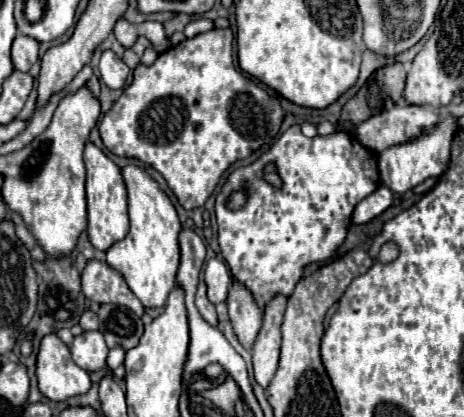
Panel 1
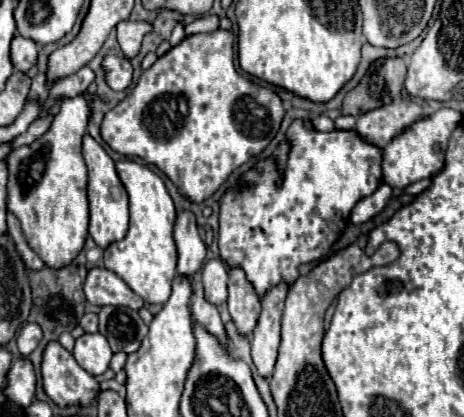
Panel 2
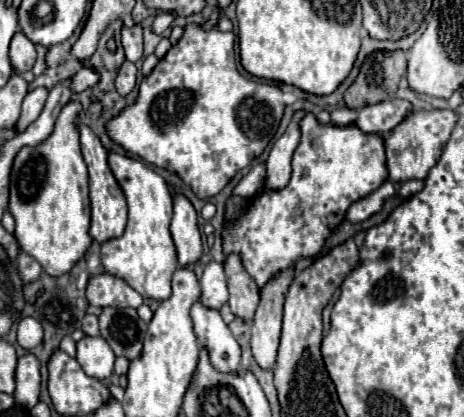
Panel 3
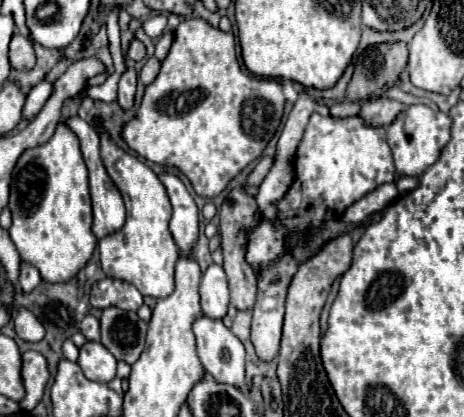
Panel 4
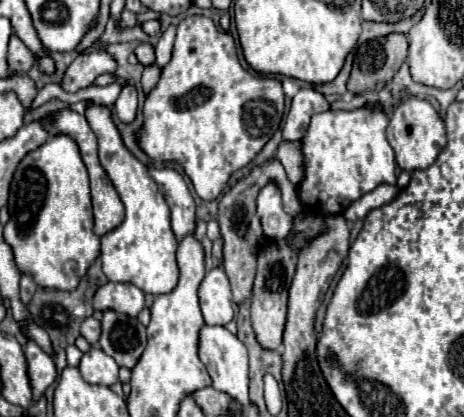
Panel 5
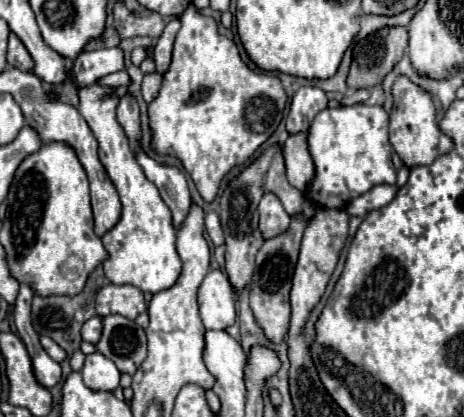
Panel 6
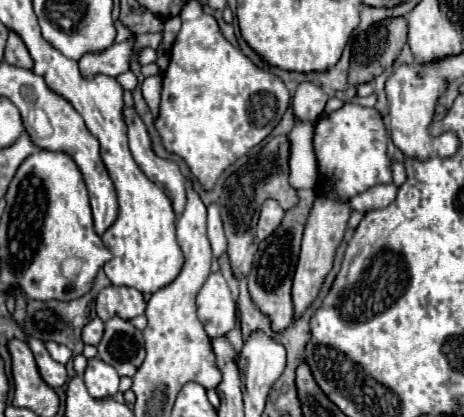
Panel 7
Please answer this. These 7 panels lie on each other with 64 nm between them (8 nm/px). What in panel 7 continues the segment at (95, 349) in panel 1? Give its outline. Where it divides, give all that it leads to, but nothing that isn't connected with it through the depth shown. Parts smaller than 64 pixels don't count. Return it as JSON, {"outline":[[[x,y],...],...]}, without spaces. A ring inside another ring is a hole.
{"outline":[[[100,358],[88,360],[88,368],[84,372],[84,384],[92,398],[96,400],[112,398],[118,392],[118,382],[120,376],[110,364],[104,364]]]}

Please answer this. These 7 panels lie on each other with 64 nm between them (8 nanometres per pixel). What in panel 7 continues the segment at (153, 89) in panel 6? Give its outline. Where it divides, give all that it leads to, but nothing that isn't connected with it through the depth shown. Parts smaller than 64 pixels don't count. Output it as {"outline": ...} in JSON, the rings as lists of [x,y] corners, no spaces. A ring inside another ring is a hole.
{"outline":[[[148,76],[142,82],[144,100],[148,102],[148,106],[156,118],[158,118],[158,108],[160,108],[160,90],[162,90],[162,76]]]}

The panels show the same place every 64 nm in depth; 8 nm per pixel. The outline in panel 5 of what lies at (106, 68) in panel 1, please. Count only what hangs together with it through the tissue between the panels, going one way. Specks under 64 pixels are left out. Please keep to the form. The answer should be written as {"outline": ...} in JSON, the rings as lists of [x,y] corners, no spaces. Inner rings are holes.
{"outline":[[[124,86],[116,104],[114,104],[114,110],[118,114],[118,120],[124,122],[124,124],[132,124],[134,118],[136,118],[136,110],[138,110],[138,100],[136,100],[136,88],[130,88],[130,86]]]}

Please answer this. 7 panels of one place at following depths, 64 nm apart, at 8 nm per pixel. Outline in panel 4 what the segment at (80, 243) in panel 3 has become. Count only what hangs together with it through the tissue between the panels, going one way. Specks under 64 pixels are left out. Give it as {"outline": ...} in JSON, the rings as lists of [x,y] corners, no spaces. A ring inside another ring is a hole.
{"outline":[[[58,124],[54,136],[36,148],[26,150],[12,176],[10,186],[10,212],[12,212],[12,226],[8,228],[10,240],[14,242],[20,260],[28,262],[38,268],[44,282],[58,284],[58,282],[70,282],[76,278],[76,274],[88,264],[92,258],[92,252],[98,244],[98,238],[92,234],[92,204],[90,204],[90,192],[88,192],[88,170],[80,154],[80,144],[64,124]]]}

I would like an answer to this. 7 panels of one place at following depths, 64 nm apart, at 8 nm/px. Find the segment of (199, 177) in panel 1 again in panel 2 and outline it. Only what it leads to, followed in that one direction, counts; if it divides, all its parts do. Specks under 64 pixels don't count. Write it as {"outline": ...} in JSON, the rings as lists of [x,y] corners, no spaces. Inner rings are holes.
{"outline":[[[230,30],[186,36],[178,46],[160,56],[152,68],[142,72],[134,90],[102,122],[102,138],[110,148],[158,166],[192,202],[210,198],[236,168],[258,156],[272,142],[284,118],[282,100],[272,88],[262,88],[236,72],[232,46],[234,34]]]}

